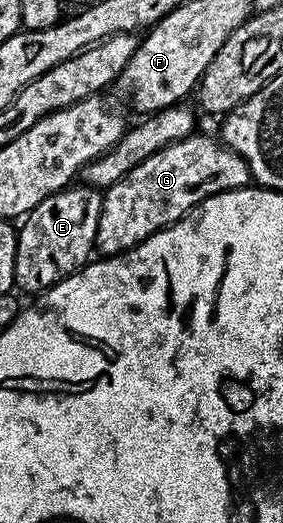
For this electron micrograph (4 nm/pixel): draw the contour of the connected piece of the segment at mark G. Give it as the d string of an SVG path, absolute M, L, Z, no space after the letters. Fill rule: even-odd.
M192 134L165 146L103 192L95 246L104 257L136 248L145 238L176 224L205 198L233 188L246 188L252 183L249 166L232 148L216 137L215 141L211 136L199 135Z

